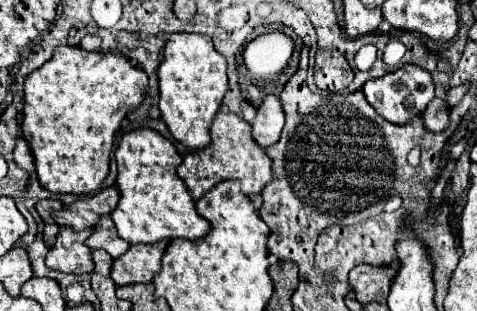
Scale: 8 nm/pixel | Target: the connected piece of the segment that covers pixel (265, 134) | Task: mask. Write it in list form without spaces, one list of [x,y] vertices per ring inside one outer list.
[[[266,96],[258,106],[256,118],[252,122],[252,138],[262,146],[272,146],[278,142],[284,126],[284,112],[278,96]]]

